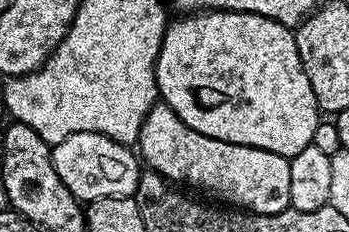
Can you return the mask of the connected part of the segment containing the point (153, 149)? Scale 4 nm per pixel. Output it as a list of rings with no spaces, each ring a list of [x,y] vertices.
[[[163,104],[150,108],[140,129],[138,154],[147,169],[168,179],[169,183],[180,184],[180,181],[185,178],[190,185],[197,186],[198,189],[205,190],[216,198],[221,198],[216,200],[232,208],[239,208],[253,214],[277,214],[292,205],[289,159],[283,158],[281,154],[266,152],[253,146],[230,144],[226,140],[214,140],[214,136],[202,136],[202,132],[194,132],[190,124],[183,122],[169,106]]]

